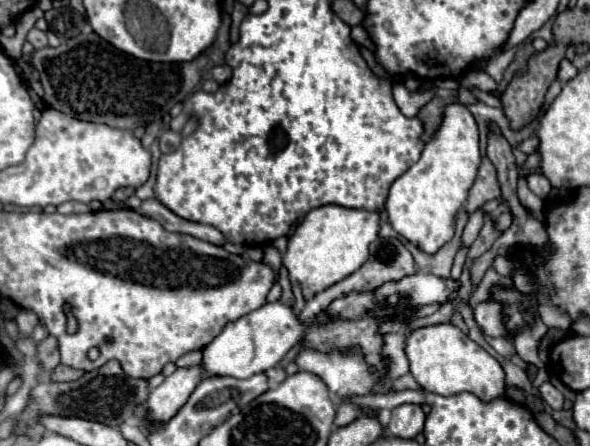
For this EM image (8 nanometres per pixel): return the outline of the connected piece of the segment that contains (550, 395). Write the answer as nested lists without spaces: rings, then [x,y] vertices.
[[[543,383],[539,387],[539,393],[551,409],[563,409],[563,395],[551,383]]]

